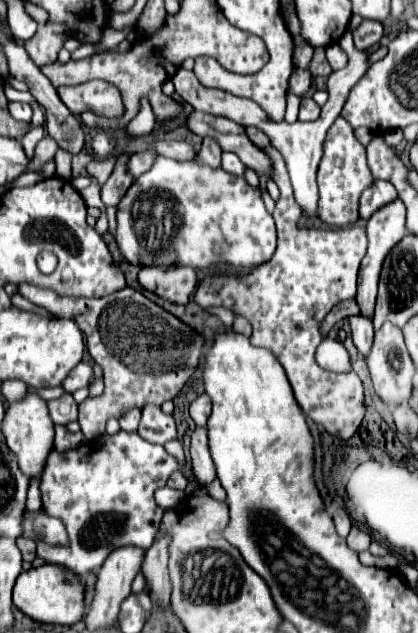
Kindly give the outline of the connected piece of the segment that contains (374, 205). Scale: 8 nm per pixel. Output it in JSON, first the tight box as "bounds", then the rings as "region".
{"bounds":[360,181,398,221],"region":[[[374,181],[372,187],[368,187],[362,193],[362,197],[360,197],[360,217],[364,221],[368,221],[372,217],[372,213],[376,213],[384,205],[392,203],[396,197],[398,197],[398,193],[396,193],[392,183],[388,183],[388,181]]]}

